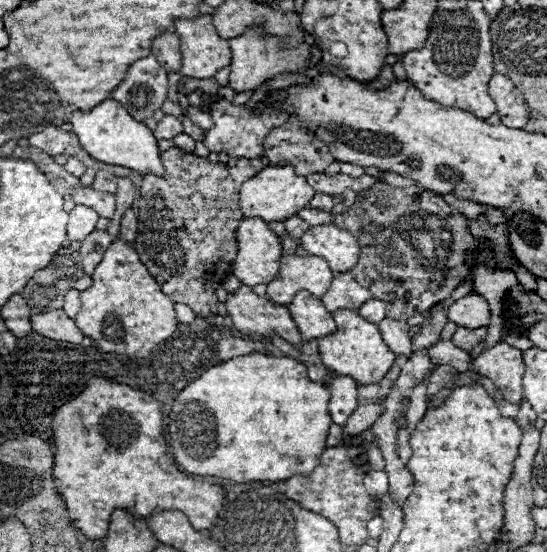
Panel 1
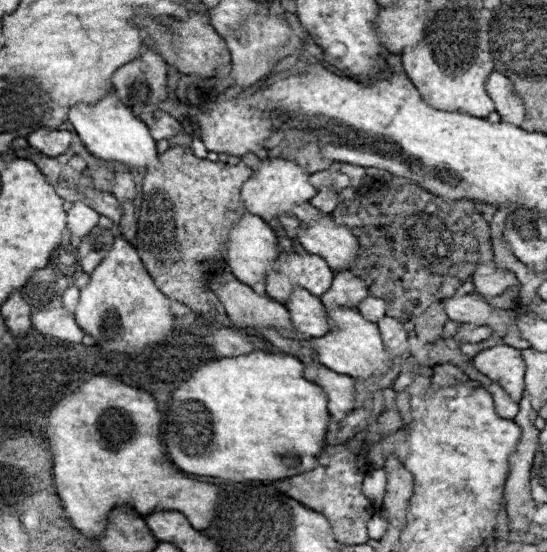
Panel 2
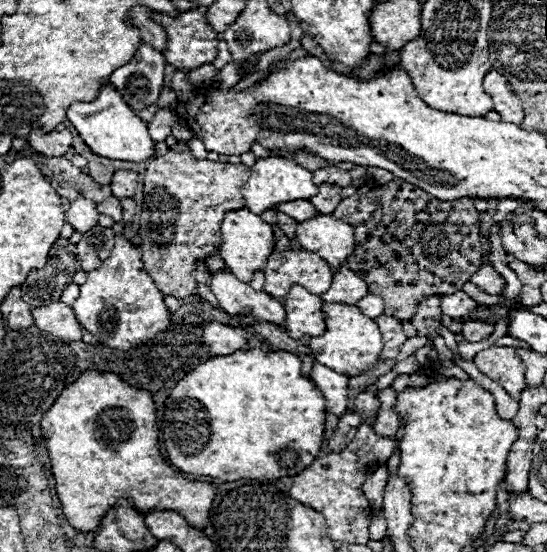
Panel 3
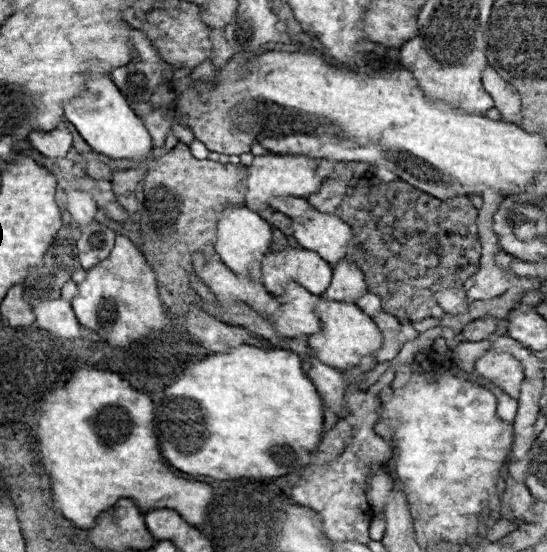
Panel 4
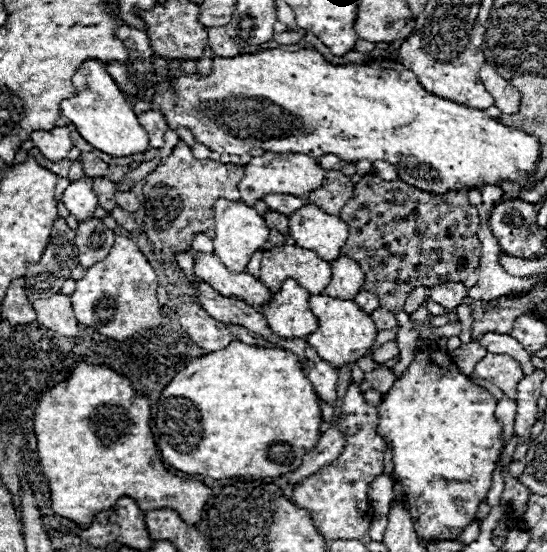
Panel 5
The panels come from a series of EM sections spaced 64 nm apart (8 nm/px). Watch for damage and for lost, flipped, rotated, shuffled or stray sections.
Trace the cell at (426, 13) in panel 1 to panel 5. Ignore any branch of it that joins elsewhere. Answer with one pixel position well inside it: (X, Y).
(383, 17)

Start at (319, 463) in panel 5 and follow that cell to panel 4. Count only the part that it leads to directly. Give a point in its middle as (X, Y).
(333, 445)

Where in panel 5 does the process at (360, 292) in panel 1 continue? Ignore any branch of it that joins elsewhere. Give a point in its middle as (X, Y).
(347, 281)

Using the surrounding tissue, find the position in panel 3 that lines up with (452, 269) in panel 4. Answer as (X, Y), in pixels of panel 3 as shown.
(452, 269)

